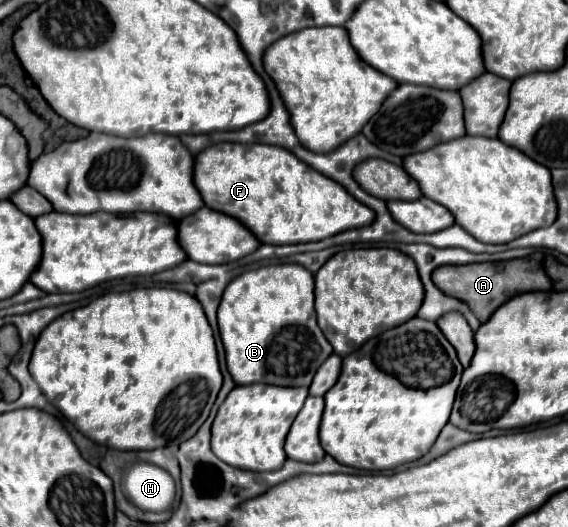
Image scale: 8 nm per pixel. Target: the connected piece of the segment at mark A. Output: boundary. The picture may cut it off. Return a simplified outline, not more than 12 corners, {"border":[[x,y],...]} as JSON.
{"border":[[541,253],[503,263],[443,265],[433,283],[485,323],[551,283]]}

